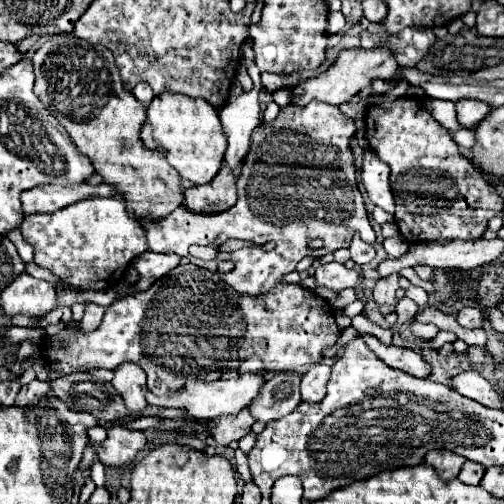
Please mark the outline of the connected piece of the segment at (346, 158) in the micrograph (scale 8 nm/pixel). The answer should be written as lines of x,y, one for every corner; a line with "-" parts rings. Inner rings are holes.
318,100
306,104
306,108
286,104
272,122
262,122
252,132
250,152
238,176
238,202
226,212
216,214
190,212
180,204
162,220
144,216
140,222
146,232
148,250
178,254
212,272
218,270
220,262
232,260
236,264
234,270
220,278
240,294
258,296
270,292
304,256
320,258
338,248
348,248
356,234
362,234
366,244
374,244
376,236
356,186
356,166
350,150
354,130
354,120
344,116
336,106
-
232,238
252,244
224,252
220,246
-
316,238
324,242
318,250
310,248
310,242
-
268,242
274,244
272,250
262,248
-
192,244
212,246
218,250
218,256
210,262
192,258
188,252

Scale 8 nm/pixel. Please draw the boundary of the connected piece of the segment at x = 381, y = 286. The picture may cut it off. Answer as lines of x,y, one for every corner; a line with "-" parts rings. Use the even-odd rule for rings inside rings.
388,276
388,278
380,278
374,286
374,300
378,304
388,304
388,306
396,306
398,298
396,298
396,290
398,290
398,276

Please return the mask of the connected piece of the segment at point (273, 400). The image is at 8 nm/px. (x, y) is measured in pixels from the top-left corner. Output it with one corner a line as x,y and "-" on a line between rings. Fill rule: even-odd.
296,372
274,374
274,378
270,378
260,390
258,400
250,406
250,414
264,424
290,414
302,400
298,388
300,378
302,376

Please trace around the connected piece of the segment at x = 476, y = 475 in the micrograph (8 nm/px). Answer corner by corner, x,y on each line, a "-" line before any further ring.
466,460
460,474
458,474
458,480
464,482
464,484
480,484
480,480
484,476
484,470
486,468
482,468
482,464
474,464
474,462

